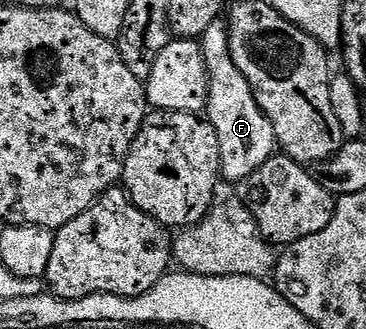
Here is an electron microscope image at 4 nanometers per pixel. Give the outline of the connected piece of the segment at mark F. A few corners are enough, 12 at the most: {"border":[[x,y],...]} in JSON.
{"border":[[218,20],[199,39],[221,178],[244,183],[278,149]]}

